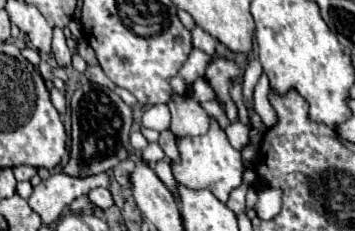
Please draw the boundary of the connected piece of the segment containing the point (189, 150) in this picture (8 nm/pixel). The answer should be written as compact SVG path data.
M212 120L210 130L204 136L178 138L178 150L180 150L182 162L172 164L172 174L180 184L190 186L190 188L208 188L222 202L228 198L232 188L240 186L242 172L244 172L242 154L230 146L226 134L220 130L216 120Z

